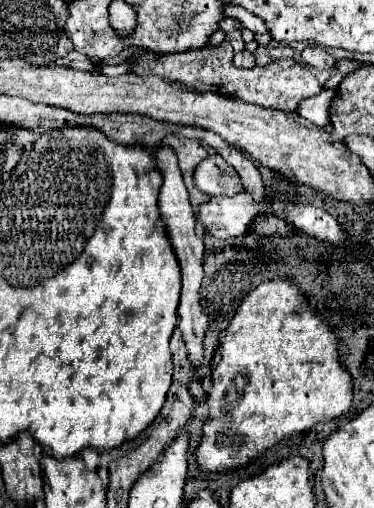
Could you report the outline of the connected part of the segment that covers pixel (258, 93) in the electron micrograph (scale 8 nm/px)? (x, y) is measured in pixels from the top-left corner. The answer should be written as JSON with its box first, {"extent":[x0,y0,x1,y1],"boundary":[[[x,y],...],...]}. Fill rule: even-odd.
{"extent":[133,40,323,112],"boundary":[[[223,40],[219,46],[203,48],[199,52],[139,56],[139,62],[133,66],[133,72],[139,76],[147,76],[147,74],[165,76],[165,78],[171,78],[173,82],[179,82],[179,84],[199,90],[199,92],[233,96],[243,102],[259,104],[265,108],[277,108],[277,110],[285,110],[285,112],[295,112],[297,104],[303,98],[311,98],[323,90],[307,66],[301,66],[289,58],[275,60],[273,64],[269,64],[265,68],[249,68],[249,70],[235,68],[231,64],[231,60],[233,60],[233,48],[227,40]]]}

